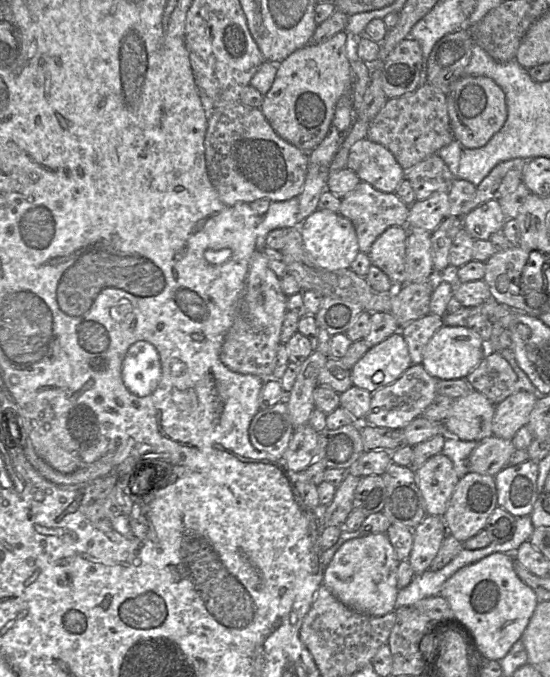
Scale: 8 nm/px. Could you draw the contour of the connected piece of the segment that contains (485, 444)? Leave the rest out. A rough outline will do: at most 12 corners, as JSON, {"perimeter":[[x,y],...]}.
{"perimeter":[[491,436],[468,459],[469,472],[495,476],[509,465],[512,440]]}

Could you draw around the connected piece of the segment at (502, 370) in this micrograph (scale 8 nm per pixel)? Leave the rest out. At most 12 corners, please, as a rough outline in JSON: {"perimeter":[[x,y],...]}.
{"perimeter":[[488,351],[466,381],[494,405],[521,391],[517,374]]}

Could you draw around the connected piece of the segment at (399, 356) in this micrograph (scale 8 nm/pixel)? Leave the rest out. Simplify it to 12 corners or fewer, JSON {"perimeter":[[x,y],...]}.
{"perimeter":[[397,331],[353,366],[352,383],[373,393],[411,365]]}

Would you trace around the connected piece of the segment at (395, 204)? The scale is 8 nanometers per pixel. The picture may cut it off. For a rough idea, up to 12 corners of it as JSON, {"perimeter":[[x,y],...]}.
{"perimeter":[[362,182],[339,213],[369,253],[389,227],[406,226],[410,206]]}

